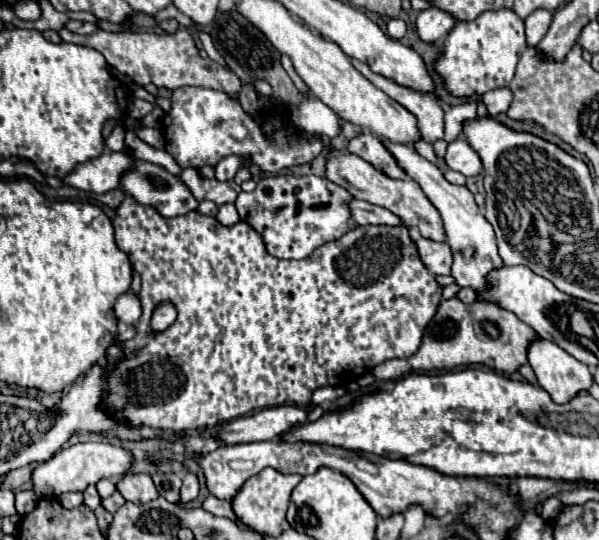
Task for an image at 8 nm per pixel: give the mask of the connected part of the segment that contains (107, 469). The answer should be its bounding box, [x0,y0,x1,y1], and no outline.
[31,443,133,499]

